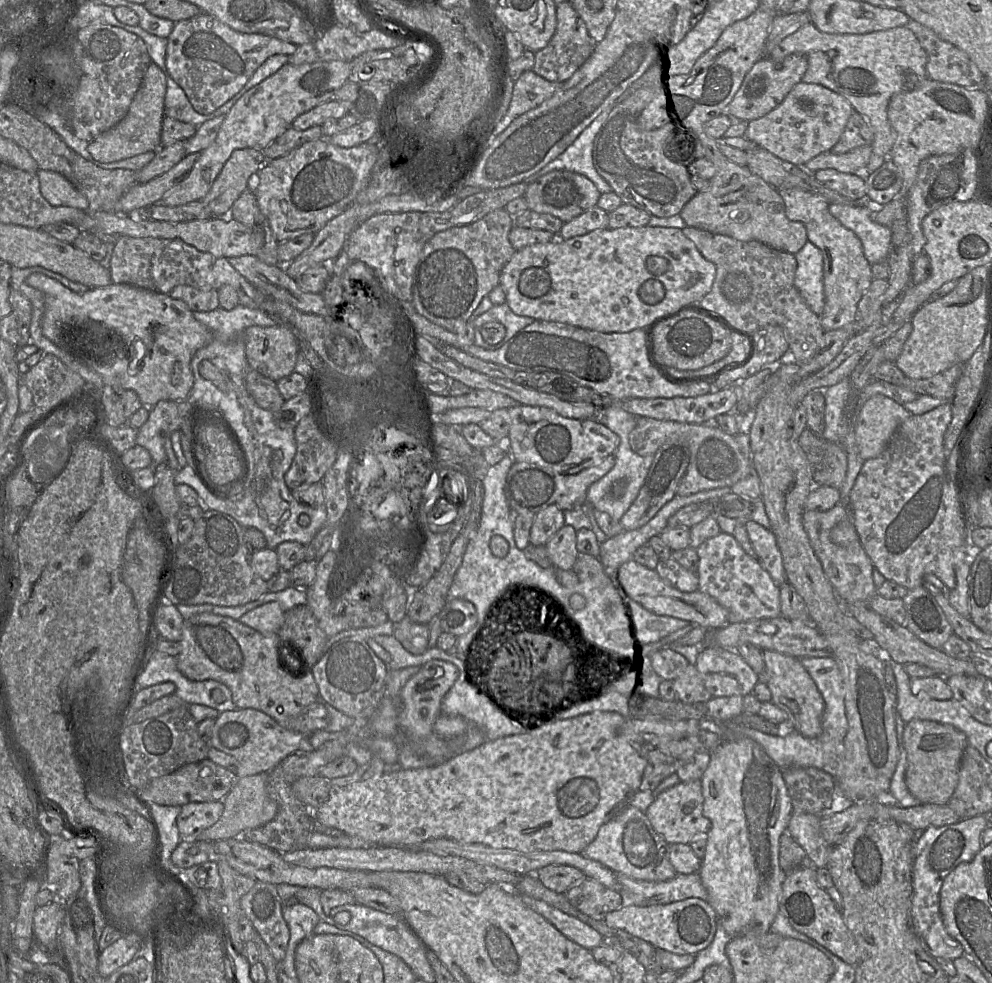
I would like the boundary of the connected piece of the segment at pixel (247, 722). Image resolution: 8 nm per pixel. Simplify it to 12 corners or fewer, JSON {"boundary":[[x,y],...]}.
{"boundary":[[256,709],[219,713],[210,746],[238,778],[315,750]]}

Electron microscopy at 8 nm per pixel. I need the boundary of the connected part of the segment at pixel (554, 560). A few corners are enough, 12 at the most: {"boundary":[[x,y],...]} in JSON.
{"boundary":[[565,524],[544,545],[555,568],[576,561],[577,531]]}

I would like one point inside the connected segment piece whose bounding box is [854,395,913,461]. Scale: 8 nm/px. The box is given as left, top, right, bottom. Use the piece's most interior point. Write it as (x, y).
(879, 416)

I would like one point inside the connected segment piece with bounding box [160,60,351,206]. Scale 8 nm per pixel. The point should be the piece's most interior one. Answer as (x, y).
(264, 112)

